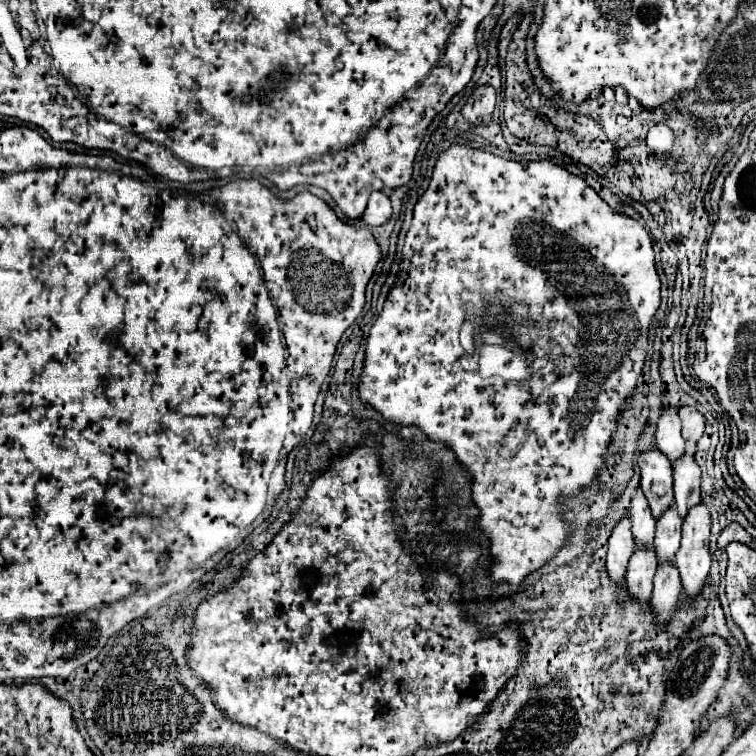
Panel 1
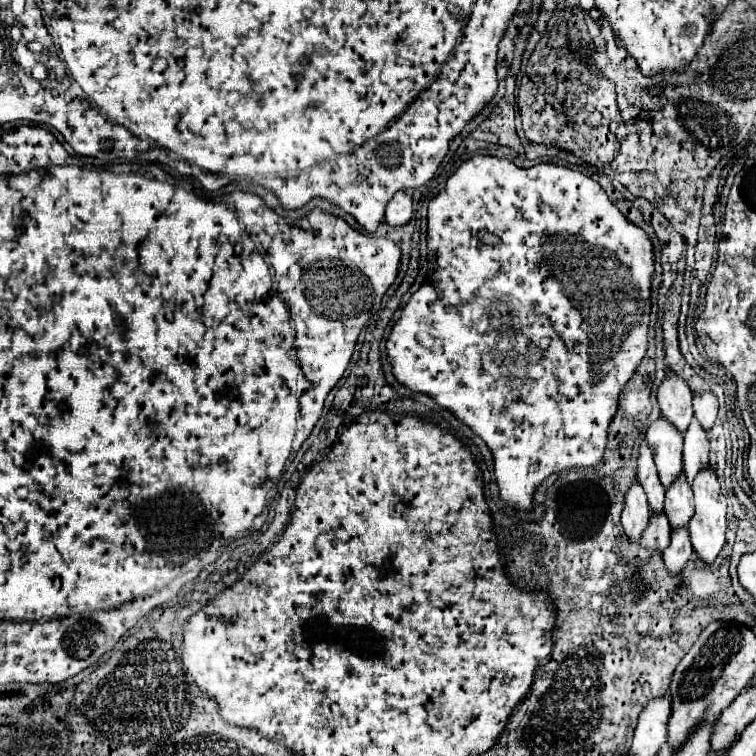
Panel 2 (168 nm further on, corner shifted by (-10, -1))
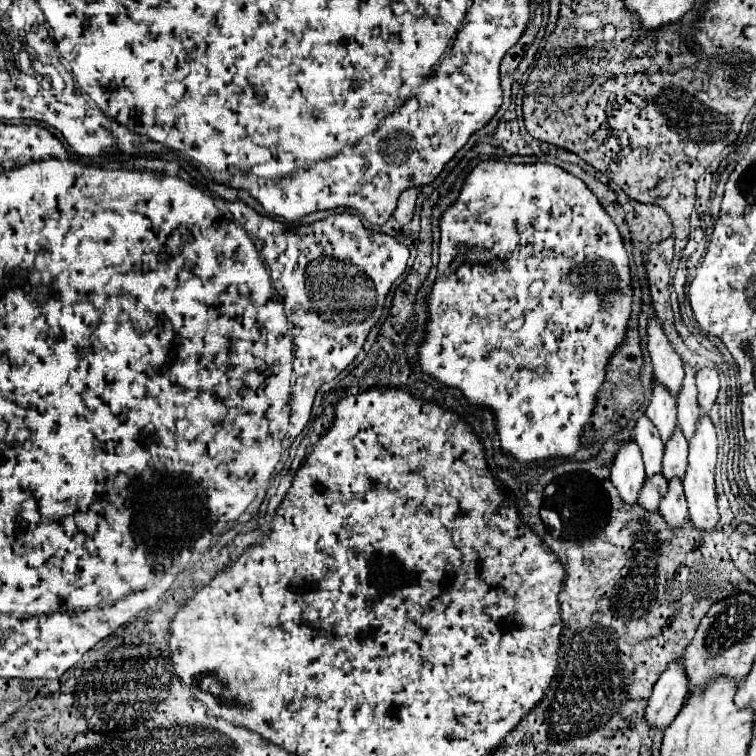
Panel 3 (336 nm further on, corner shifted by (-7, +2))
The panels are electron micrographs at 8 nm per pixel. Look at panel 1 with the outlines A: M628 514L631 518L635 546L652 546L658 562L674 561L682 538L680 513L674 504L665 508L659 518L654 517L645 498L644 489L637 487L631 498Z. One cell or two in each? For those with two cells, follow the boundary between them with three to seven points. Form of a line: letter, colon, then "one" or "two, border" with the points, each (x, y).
A: two, border (656, 518), (654, 532), (652, 546)

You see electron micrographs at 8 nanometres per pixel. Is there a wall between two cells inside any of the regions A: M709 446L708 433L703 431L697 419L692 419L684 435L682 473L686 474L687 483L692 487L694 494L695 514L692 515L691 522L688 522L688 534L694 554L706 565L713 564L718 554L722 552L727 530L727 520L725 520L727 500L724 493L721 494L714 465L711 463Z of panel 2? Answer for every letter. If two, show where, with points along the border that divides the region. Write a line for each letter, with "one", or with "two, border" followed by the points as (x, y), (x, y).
A: two, border (711, 463), (694, 477), (691, 485)

